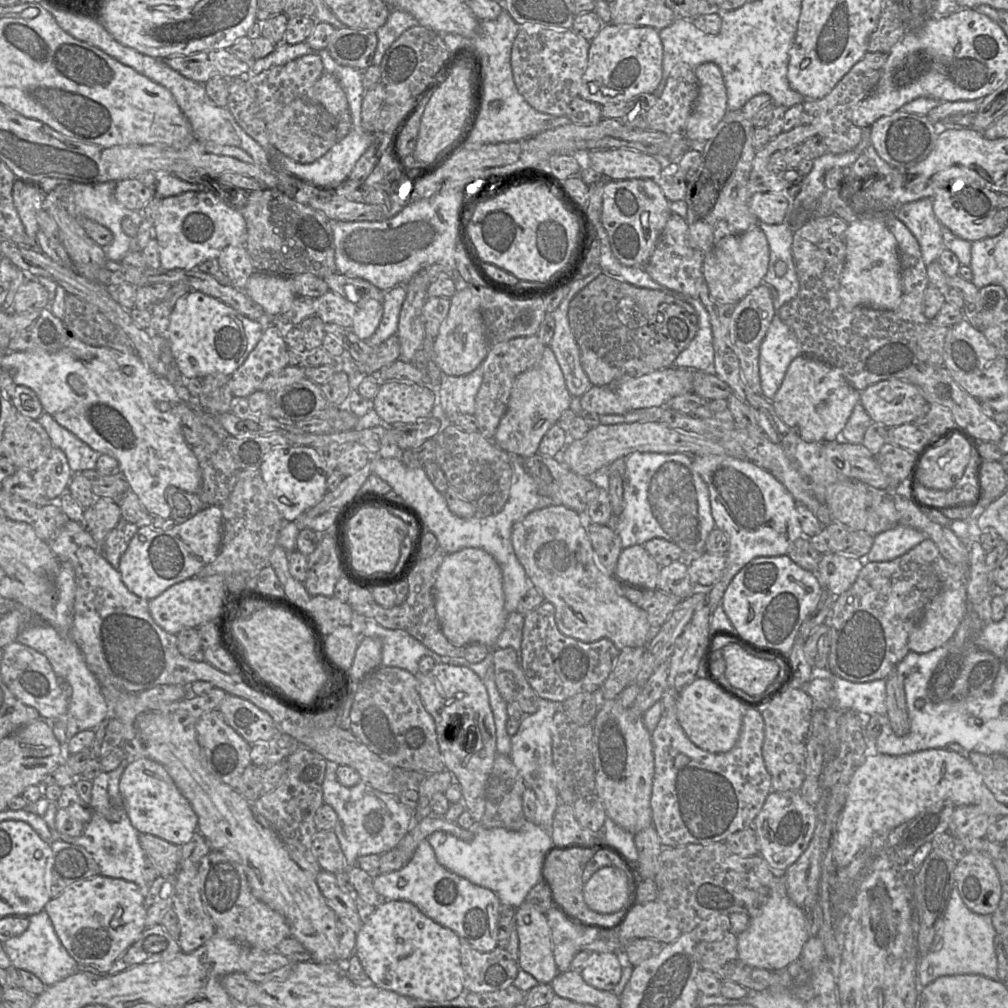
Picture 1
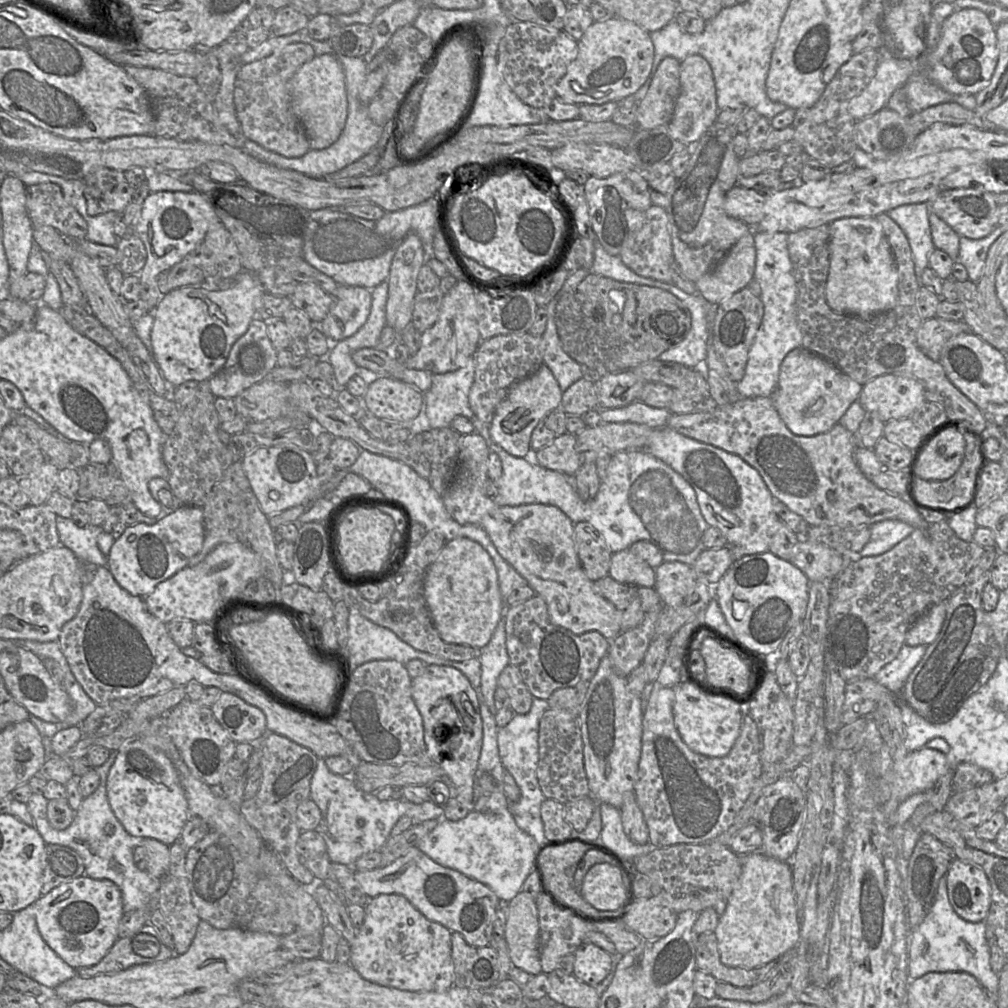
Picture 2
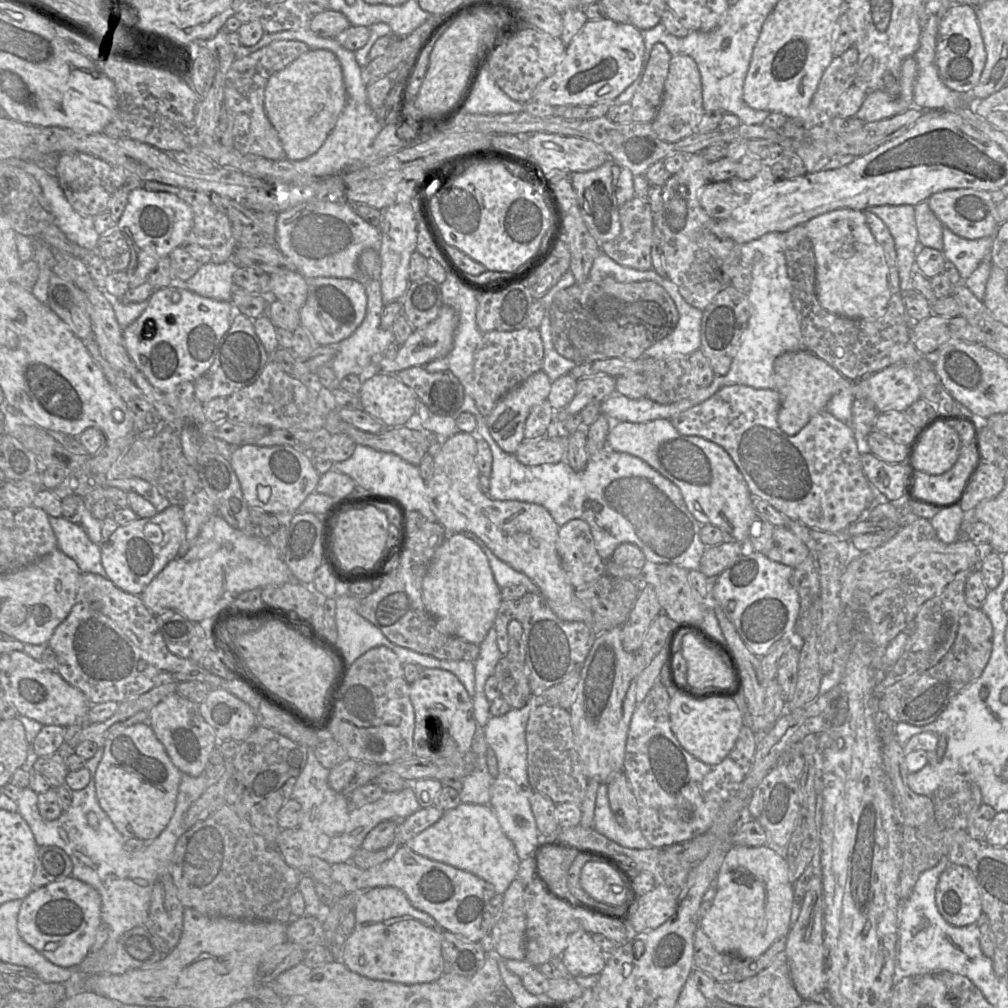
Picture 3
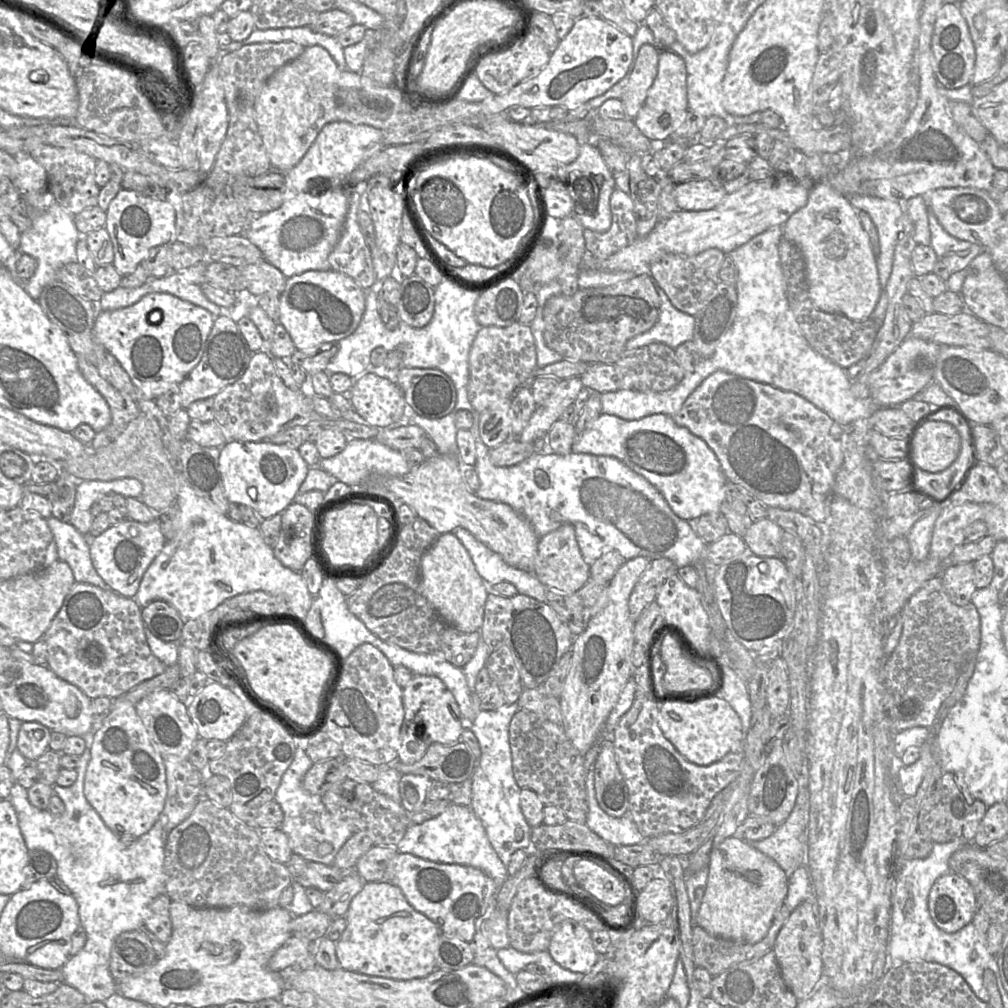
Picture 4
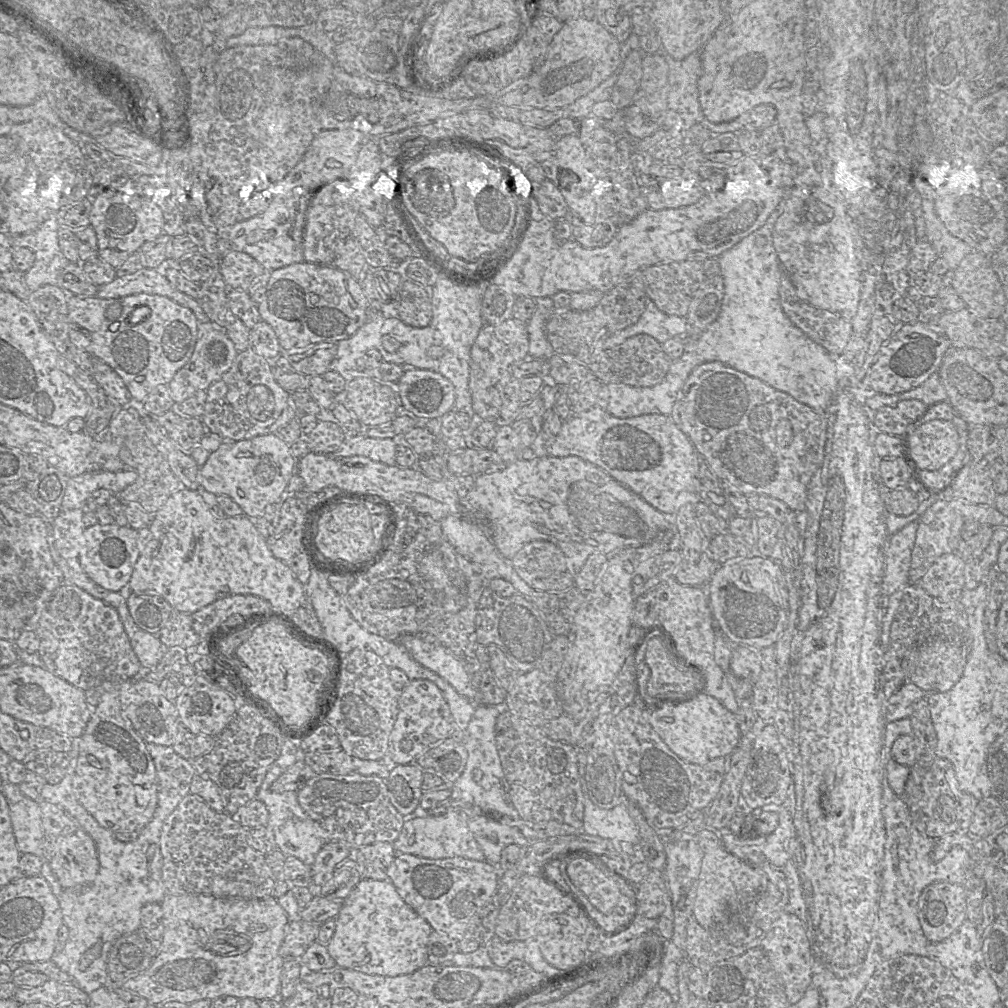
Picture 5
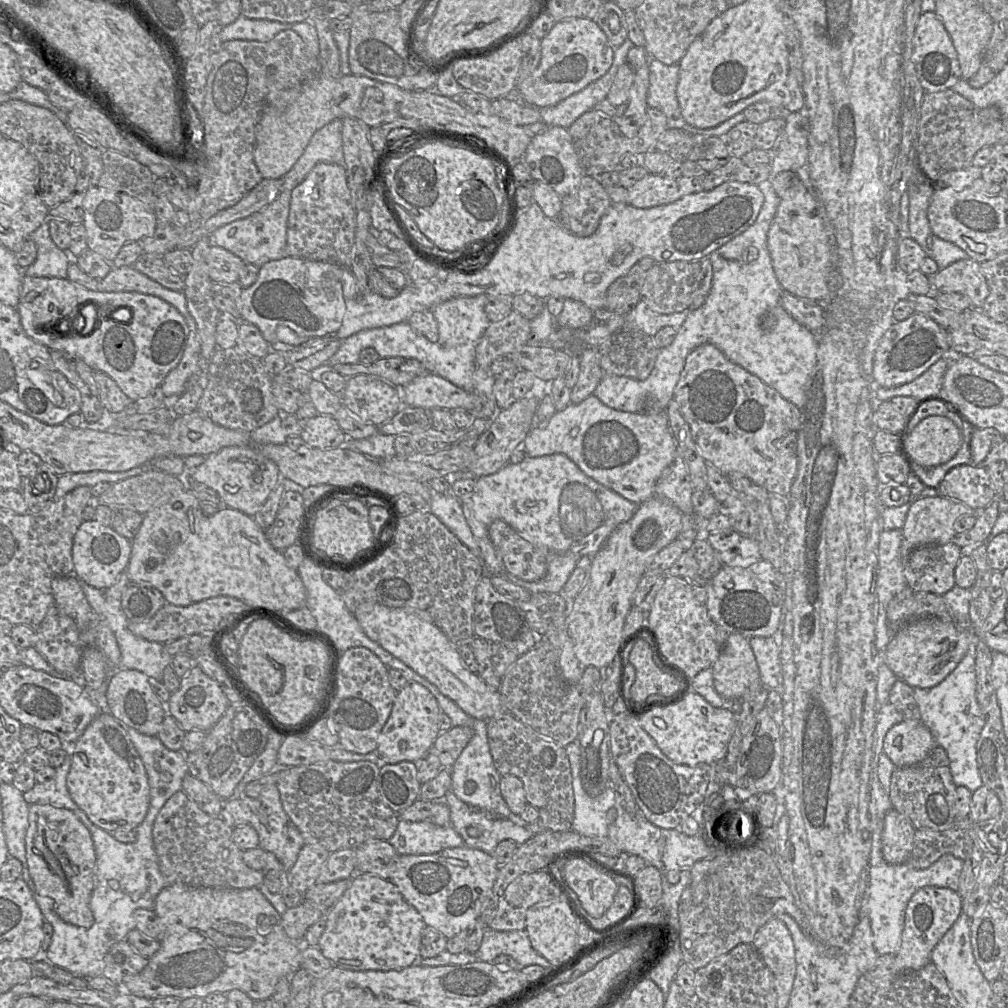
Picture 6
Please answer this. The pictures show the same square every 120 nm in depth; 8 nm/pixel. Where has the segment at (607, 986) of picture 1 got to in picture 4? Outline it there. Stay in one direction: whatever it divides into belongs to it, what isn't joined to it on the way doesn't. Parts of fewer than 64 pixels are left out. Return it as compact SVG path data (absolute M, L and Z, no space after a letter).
M564 920L554 930L547 948L563 968L588 973L599 959L591 932L573 920Z

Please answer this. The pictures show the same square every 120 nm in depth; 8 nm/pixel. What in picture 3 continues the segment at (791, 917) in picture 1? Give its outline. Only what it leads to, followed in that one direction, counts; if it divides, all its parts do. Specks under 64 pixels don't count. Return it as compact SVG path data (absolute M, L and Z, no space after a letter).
M731 845L716 876L716 893L709 911L699 918L699 928L709 937L714 948L740 958L756 958L772 943L788 935L791 929L791 909L794 899L793 883L784 857L765 846Z

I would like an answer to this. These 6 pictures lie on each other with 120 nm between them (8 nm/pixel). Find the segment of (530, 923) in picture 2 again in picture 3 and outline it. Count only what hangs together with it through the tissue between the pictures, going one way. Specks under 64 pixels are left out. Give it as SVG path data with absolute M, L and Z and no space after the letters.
M515 878L503 894L499 919L491 928L495 950L509 959L525 959L526 912L525 885Z

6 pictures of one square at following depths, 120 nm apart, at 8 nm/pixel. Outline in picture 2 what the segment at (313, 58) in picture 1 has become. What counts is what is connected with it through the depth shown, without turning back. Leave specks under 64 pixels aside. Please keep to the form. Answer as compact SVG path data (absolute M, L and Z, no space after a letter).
M298 42L242 65L236 76L233 100L241 132L246 139L287 158L302 157L310 150L303 124L292 109L289 81L304 63L315 56L311 45Z

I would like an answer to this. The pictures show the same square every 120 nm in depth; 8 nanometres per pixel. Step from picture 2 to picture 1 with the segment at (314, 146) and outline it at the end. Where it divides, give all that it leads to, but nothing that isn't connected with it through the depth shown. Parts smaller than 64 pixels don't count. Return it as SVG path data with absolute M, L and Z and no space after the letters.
M326 72L316 82L314 89L315 97L320 104L337 121L338 141L344 139L352 127L352 119L345 91L336 77Z

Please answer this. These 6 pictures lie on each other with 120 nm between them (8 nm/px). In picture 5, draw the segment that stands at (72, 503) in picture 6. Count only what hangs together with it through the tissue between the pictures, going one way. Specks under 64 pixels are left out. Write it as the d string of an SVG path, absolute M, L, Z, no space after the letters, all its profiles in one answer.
M83 508L61 511L51 520L51 535L54 546L61 557L65 559L78 558L81 546L81 536L84 531Z

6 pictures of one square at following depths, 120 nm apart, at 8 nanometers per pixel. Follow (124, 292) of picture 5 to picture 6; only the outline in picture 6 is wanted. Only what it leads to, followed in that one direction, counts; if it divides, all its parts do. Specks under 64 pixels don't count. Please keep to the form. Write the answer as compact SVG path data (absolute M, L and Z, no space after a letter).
M131 266L113 268L99 281L100 292L138 292L153 295L173 305L184 317L190 331L196 330L196 323L187 309L183 292L167 289Z

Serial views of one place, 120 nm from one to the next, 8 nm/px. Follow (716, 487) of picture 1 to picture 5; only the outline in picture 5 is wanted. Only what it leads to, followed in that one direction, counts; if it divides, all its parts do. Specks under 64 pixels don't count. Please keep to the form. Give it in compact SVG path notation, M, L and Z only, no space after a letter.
M596 405L585 412L572 414L563 421L554 441L545 444L547 455L577 456L598 466L666 516L674 516L685 504L695 505L700 501L699 453L670 416L647 414L632 418L617 418Z

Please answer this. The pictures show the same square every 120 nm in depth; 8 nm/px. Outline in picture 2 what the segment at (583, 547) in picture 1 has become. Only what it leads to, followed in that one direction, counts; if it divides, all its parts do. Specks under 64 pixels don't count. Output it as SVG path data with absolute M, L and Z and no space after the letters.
M477 433L461 435L458 447L456 483L450 485L442 497L449 515L459 524L475 524L487 532L498 553L546 601L552 624L577 635L598 631L607 640L618 636L621 633L621 615L597 592L594 581L585 574L573 540L572 520L553 505L497 505L487 493L490 449L484 438Z

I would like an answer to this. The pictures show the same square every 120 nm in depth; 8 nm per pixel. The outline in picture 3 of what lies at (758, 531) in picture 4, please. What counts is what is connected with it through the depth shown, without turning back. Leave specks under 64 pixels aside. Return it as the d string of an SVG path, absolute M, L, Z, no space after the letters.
M775 527L773 546L766 556L772 561L794 568L810 557L810 552L807 546L787 527Z

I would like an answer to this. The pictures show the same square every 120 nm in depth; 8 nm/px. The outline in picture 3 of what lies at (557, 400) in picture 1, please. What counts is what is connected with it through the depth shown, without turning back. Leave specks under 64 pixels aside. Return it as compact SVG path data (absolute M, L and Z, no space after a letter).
M542 370L535 372L515 388L508 391L495 405L486 417L486 424L491 437L498 446L508 454L515 454L518 446L523 442L526 419L536 404L547 400L551 390L549 377Z

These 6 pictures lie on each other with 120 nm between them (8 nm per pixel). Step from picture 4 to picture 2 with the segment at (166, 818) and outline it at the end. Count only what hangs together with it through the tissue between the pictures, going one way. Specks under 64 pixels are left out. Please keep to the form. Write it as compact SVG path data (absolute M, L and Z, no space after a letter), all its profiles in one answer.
M111 751L108 759L95 771L100 777L97 789L84 798L80 807L75 811L71 825L64 830L53 828L47 819L48 800L41 794L33 793L27 803L27 808L34 819L34 827L46 844L67 846L75 850L83 859L85 875L94 879L108 879L121 890L124 912L142 908L152 899L159 889L161 879L139 869L133 859L135 837L131 836L115 816L107 798L107 776L113 765L117 751Z

